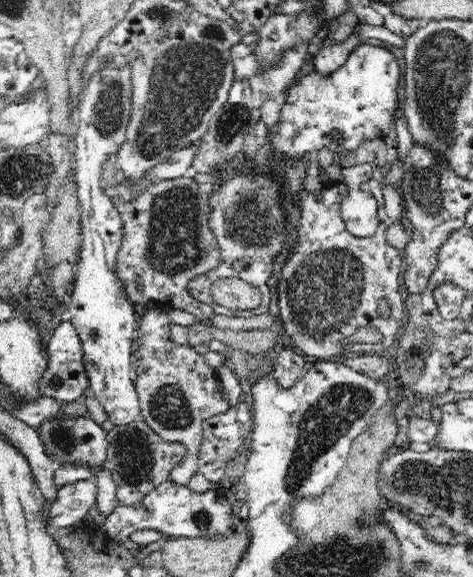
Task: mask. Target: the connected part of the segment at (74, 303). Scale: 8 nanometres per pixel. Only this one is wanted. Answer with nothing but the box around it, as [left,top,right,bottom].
[65,61,140,424]

